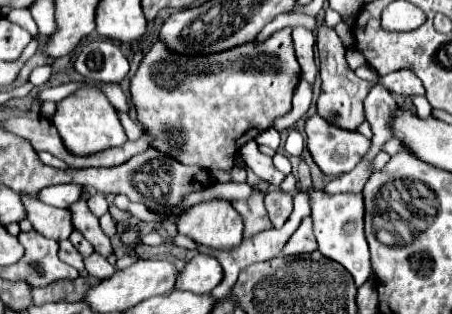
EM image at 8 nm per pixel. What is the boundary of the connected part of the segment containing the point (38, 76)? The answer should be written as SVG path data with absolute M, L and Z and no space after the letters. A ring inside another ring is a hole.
M43 65L43 67L35 67L29 75L29 81L35 85L35 87L41 87L49 81L51 77L51 65Z

